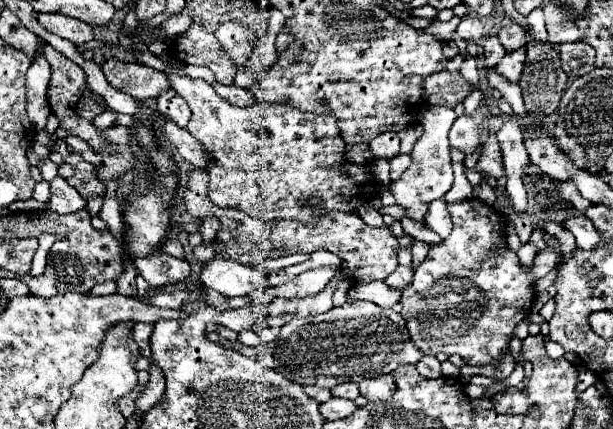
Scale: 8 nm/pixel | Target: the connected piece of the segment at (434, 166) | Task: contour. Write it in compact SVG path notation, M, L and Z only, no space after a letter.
M425 105L421 111L421 127L423 135L417 139L411 155L409 169L401 175L399 181L391 183L389 189L397 199L397 205L407 209L407 217L423 221L427 213L427 205L433 199L441 199L453 185L453 169L451 169L451 147L449 147L449 129L457 119L453 109L439 105Z

